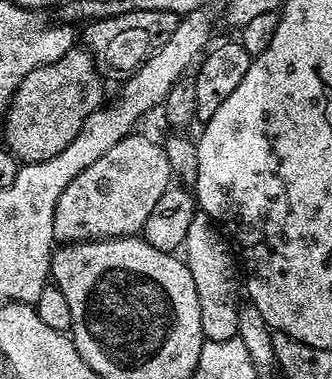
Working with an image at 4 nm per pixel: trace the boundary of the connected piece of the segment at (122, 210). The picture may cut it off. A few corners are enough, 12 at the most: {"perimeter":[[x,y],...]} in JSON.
{"perimeter":[[122,138],[62,190],[56,240],[137,235],[173,180]]}

